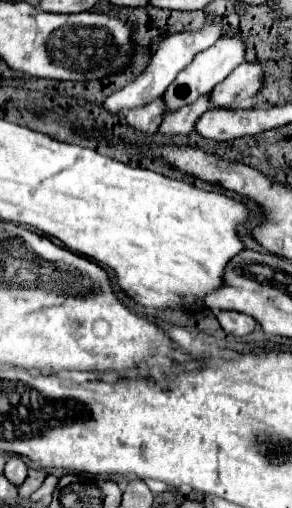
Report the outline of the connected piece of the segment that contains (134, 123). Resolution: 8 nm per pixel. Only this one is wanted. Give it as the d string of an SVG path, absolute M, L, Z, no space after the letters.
M157 98L157 100L153 100L153 104L147 104L145 108L129 110L125 114L125 120L137 132L153 134L153 132L157 132L159 124L161 124L161 112L163 112L163 104L161 104L161 98Z

